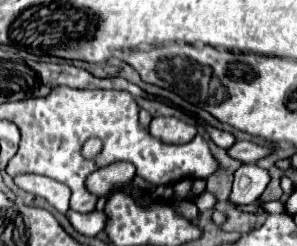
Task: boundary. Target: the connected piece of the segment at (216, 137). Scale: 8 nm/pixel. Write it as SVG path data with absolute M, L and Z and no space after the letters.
M206 126L206 132L210 134L210 138L212 138L212 142L214 142L216 146L220 146L220 148L225 150L236 142L236 138L234 138L230 132L222 132L222 130L216 130L216 128L212 128L212 126Z

